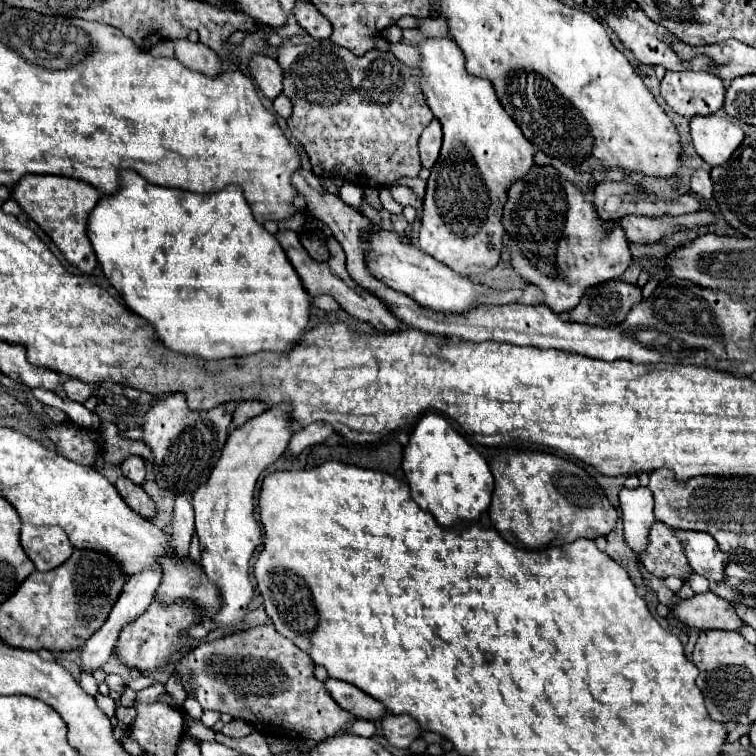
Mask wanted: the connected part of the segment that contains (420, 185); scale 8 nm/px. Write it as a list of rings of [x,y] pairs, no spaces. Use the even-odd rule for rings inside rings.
[[[414,177],[414,179],[398,179],[398,181],[394,181],[396,185],[406,185],[406,187],[410,187],[414,193],[416,193],[416,197],[418,199],[424,199],[424,191],[426,191],[426,181],[424,179],[420,179],[420,177]]]

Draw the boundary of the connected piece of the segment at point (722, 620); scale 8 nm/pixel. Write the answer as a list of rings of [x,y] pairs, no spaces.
[[[712,591],[680,601],[674,605],[672,611],[680,621],[700,631],[702,629],[740,631],[740,627],[744,627],[744,621],[736,615],[734,605],[728,603],[726,599],[720,599]]]

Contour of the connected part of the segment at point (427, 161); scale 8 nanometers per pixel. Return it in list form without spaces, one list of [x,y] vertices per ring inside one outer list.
[[[432,119],[432,123],[422,131],[420,135],[420,159],[422,167],[432,167],[440,155],[442,147],[442,127],[438,119]]]

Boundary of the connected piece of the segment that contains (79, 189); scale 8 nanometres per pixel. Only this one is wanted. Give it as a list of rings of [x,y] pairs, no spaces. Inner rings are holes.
[[[26,175],[12,187],[12,197],[56,243],[56,247],[62,251],[62,255],[66,257],[70,265],[78,267],[82,273],[90,273],[98,265],[92,243],[86,235],[88,215],[100,201],[100,191],[96,187],[78,179],[70,179],[70,177]]]

